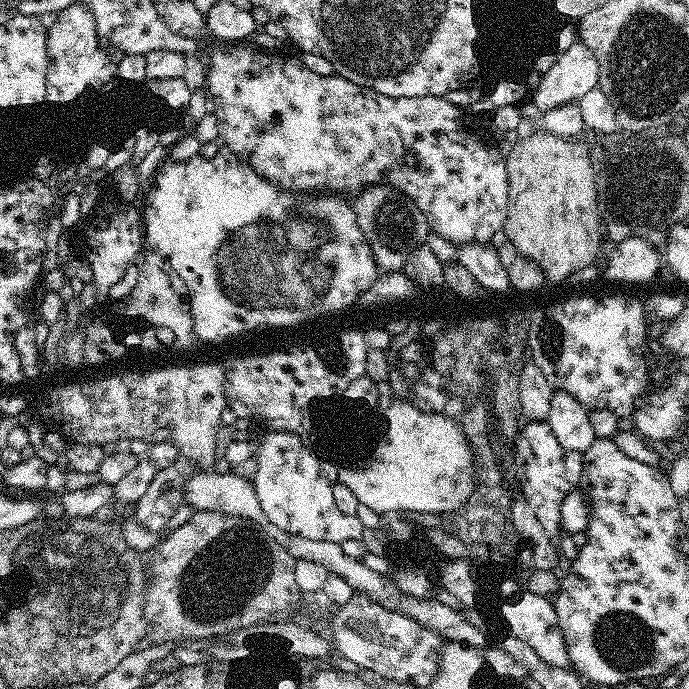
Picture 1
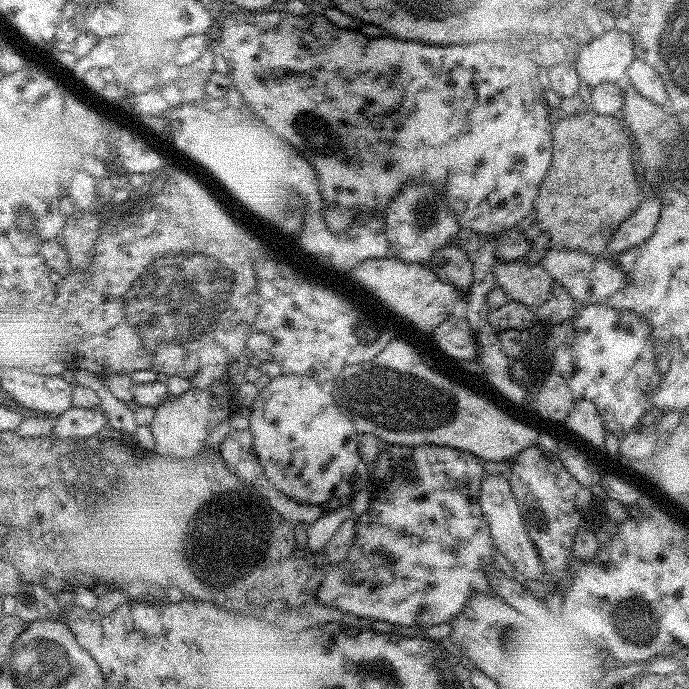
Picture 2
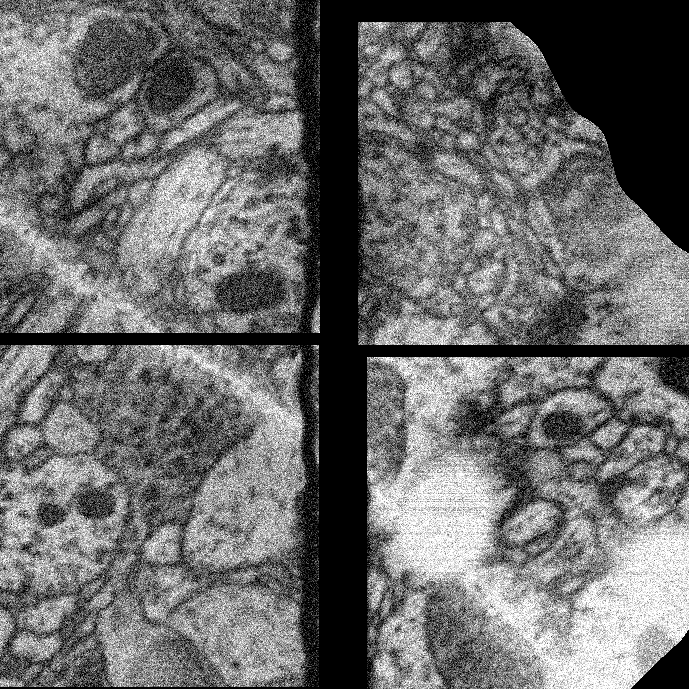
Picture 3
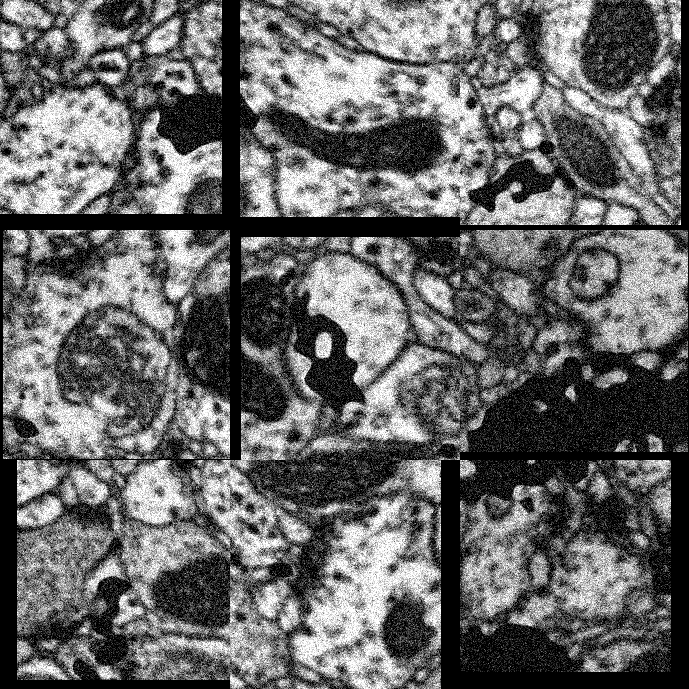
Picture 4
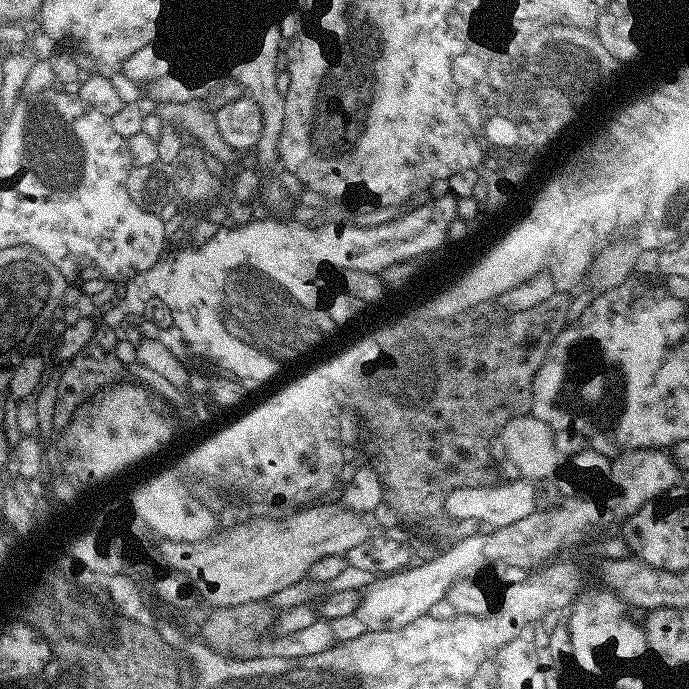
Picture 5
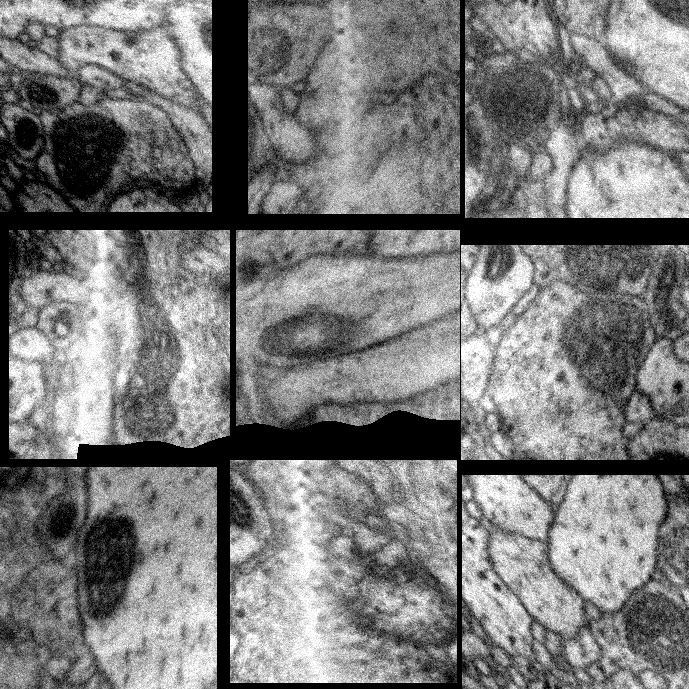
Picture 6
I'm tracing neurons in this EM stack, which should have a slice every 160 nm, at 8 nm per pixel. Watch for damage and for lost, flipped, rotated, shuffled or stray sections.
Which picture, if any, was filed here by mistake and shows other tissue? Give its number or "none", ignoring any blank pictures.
6

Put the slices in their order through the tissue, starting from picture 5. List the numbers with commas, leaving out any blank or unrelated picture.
5, 3, 1, 2, 4

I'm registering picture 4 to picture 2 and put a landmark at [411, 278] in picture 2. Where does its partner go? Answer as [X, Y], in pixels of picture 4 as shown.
[378, 277]

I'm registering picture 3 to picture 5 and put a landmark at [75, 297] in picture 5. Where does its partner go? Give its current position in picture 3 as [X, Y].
[537, 283]

